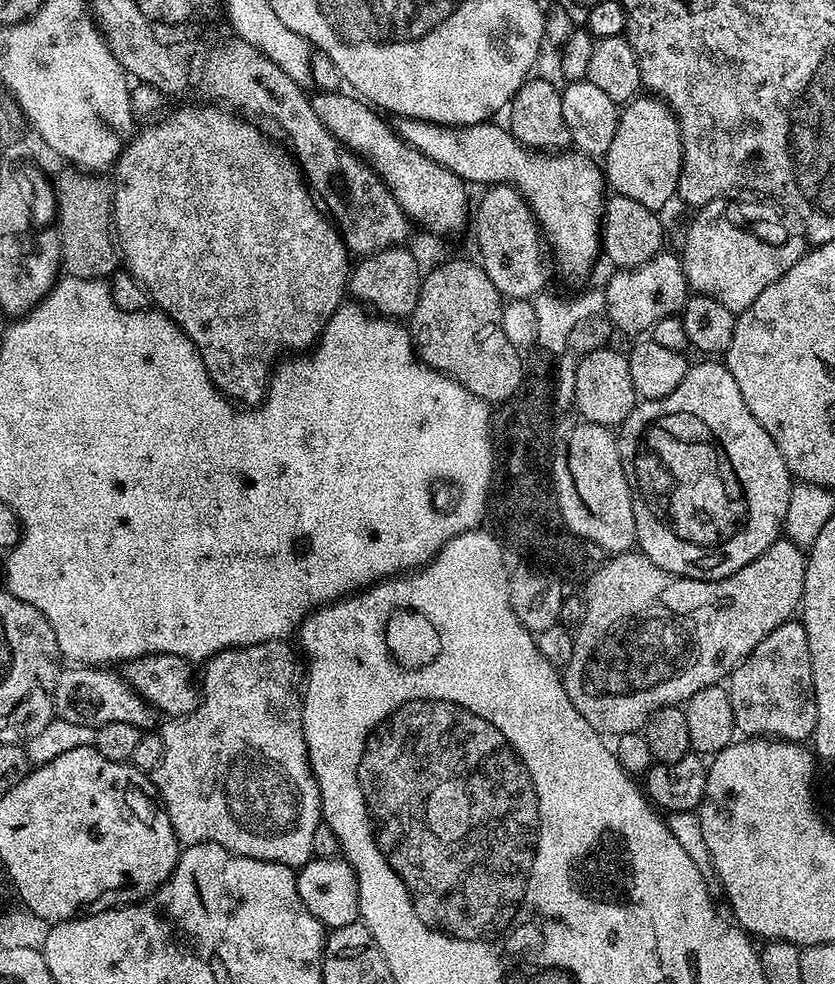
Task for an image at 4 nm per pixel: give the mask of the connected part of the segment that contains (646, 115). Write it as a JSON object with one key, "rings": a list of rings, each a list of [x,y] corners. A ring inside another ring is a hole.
{"rings":[[[640,94],[619,109],[614,138],[602,157],[607,187],[615,195],[634,198],[634,202],[642,202],[642,206],[661,210],[677,195],[683,161],[680,123],[663,100]]]}

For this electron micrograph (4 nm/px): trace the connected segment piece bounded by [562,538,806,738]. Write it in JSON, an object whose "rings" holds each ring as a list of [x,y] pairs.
{"rings":[[[787,538],[775,540],[757,560],[721,580],[691,580],[685,576],[675,576],[654,566],[654,562],[650,562],[650,558],[646,558],[639,550],[622,552],[605,559],[600,565],[596,580],[592,580],[592,588],[588,588],[588,616],[584,623],[584,636],[573,635],[573,653],[570,654],[568,664],[562,668],[564,689],[566,694],[570,694],[570,702],[574,702],[574,710],[578,710],[578,714],[582,714],[582,718],[586,718],[586,722],[590,722],[596,732],[609,736],[608,738],[643,729],[654,710],[683,705],[684,701],[698,694],[698,690],[706,690],[706,686],[714,686],[731,676],[734,669],[754,650],[754,646],[758,646],[758,642],[762,642],[762,638],[770,634],[770,630],[778,630],[778,626],[793,619],[804,598],[805,578],[805,549]]]}

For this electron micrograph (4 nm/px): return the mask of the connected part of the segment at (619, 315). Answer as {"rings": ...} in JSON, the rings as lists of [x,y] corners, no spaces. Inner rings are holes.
{"rings":[[[669,250],[657,252],[654,258],[650,258],[642,266],[637,268],[621,268],[613,271],[612,277],[608,280],[608,285],[603,285],[602,291],[605,296],[604,312],[611,320],[617,333],[621,332],[644,332],[640,334],[651,333],[652,327],[662,318],[677,315],[683,309],[685,302],[688,301],[690,289],[688,279],[684,273],[684,262],[679,255],[676,256]]]}

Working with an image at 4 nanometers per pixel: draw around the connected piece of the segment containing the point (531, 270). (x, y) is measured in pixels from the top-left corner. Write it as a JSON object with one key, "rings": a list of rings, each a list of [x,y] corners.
{"rings":[[[493,184],[485,187],[480,196],[480,201],[475,201],[474,215],[470,220],[470,232],[476,235],[476,248],[480,251],[478,263],[483,268],[486,278],[494,282],[494,286],[500,291],[501,297],[509,301],[531,301],[541,295],[548,284],[548,264],[544,261],[546,256],[546,241],[541,233],[530,206],[525,202],[524,195],[511,184]]]}

